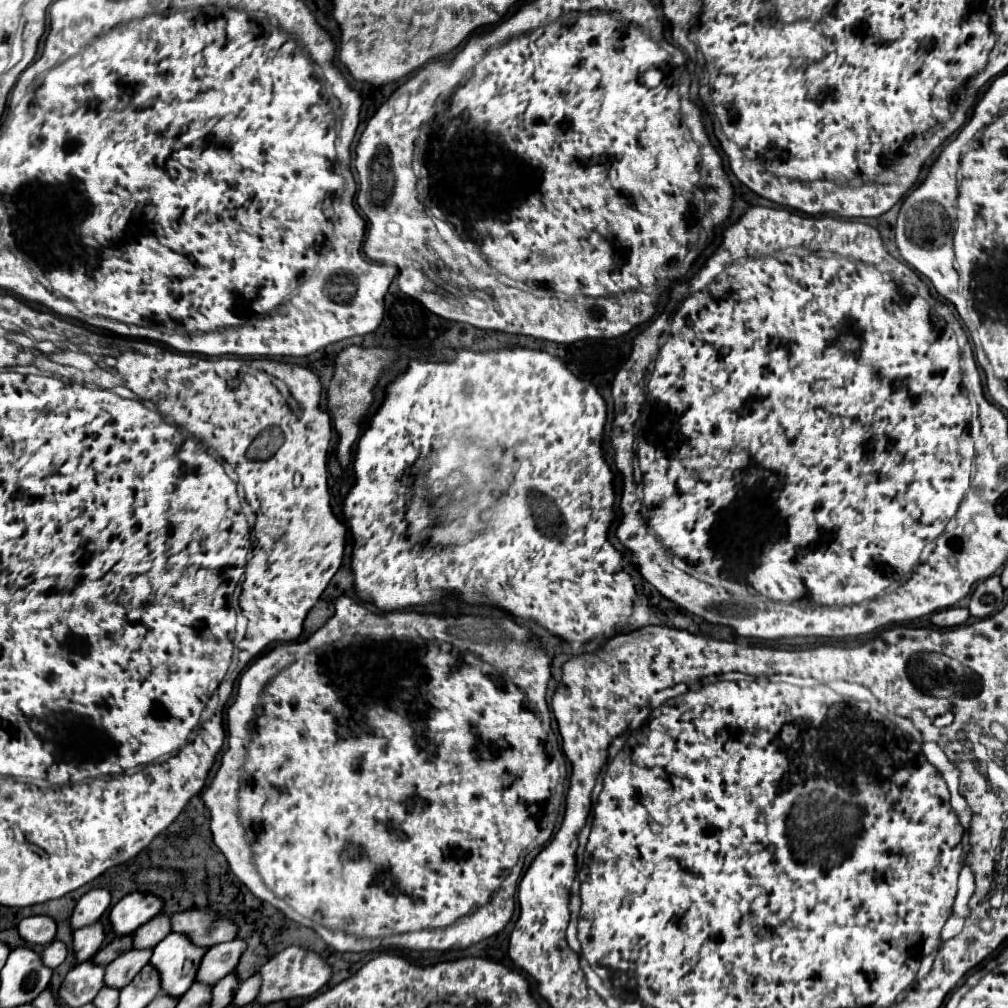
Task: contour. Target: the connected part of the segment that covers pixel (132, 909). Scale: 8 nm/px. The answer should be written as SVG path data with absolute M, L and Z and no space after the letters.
M131 892L111 908L109 912L111 928L117 936L133 934L139 926L157 916L161 912L161 906L163 906L161 898L153 894Z

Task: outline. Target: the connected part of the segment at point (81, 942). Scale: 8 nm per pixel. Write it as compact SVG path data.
M95 922L93 926L85 926L81 930L73 932L73 952L75 952L75 964L87 962L95 956L95 952L103 944L103 926L101 922Z

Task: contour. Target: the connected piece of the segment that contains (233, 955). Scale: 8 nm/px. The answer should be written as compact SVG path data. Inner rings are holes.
M231 940L231 942L223 942L223 944L209 948L199 964L195 982L215 986L221 978L225 978L227 974L235 970L243 950L245 950L243 940Z

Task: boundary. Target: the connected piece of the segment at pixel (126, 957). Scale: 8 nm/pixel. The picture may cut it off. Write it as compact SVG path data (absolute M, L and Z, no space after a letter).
M129 950L121 954L117 960L105 966L105 986L109 988L125 988L139 970L149 962L149 950Z

